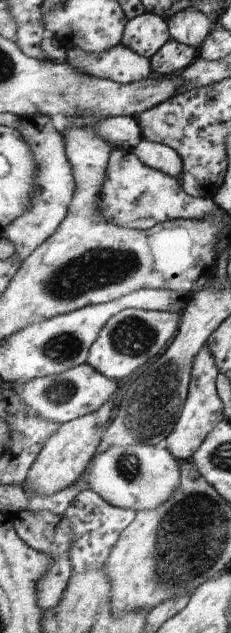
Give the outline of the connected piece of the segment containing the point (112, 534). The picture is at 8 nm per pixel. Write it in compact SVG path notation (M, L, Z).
M90 488L80 491L64 513L74 522L74 526L70 529L72 532L71 558L76 575L102 568L117 546L122 533L131 522L134 522L137 515L134 510L106 502L102 496Z

